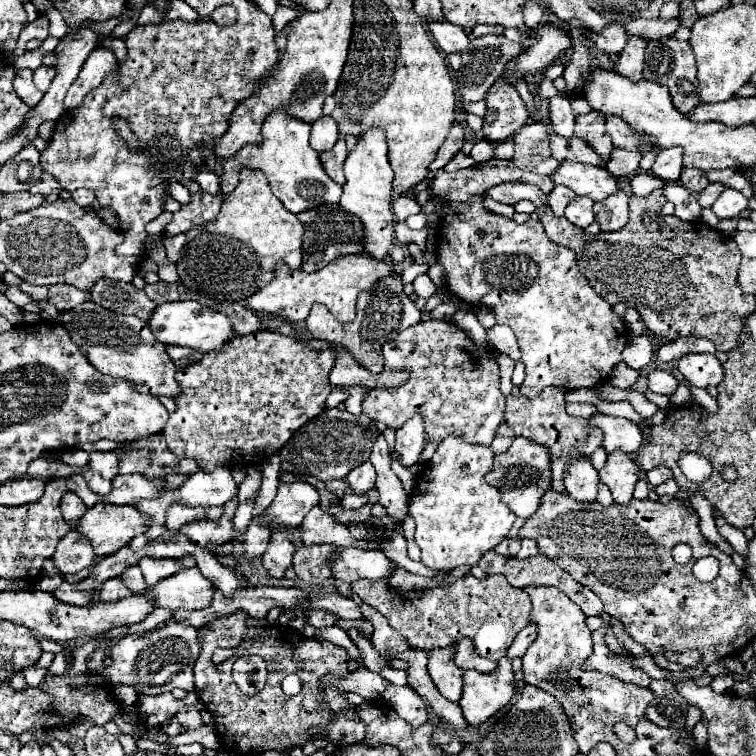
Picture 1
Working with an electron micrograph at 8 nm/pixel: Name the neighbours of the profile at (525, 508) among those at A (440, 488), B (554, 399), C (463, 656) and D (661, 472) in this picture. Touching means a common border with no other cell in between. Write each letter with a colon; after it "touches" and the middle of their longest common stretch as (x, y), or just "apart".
A: touches (497, 488)
B: touches (537, 444)
C: apart
D: apart

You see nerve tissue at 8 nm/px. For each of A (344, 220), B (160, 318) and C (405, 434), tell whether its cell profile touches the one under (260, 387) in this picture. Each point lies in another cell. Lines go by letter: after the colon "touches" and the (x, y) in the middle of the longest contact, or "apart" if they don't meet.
A: apart
B: touches (221, 347)
C: apart

